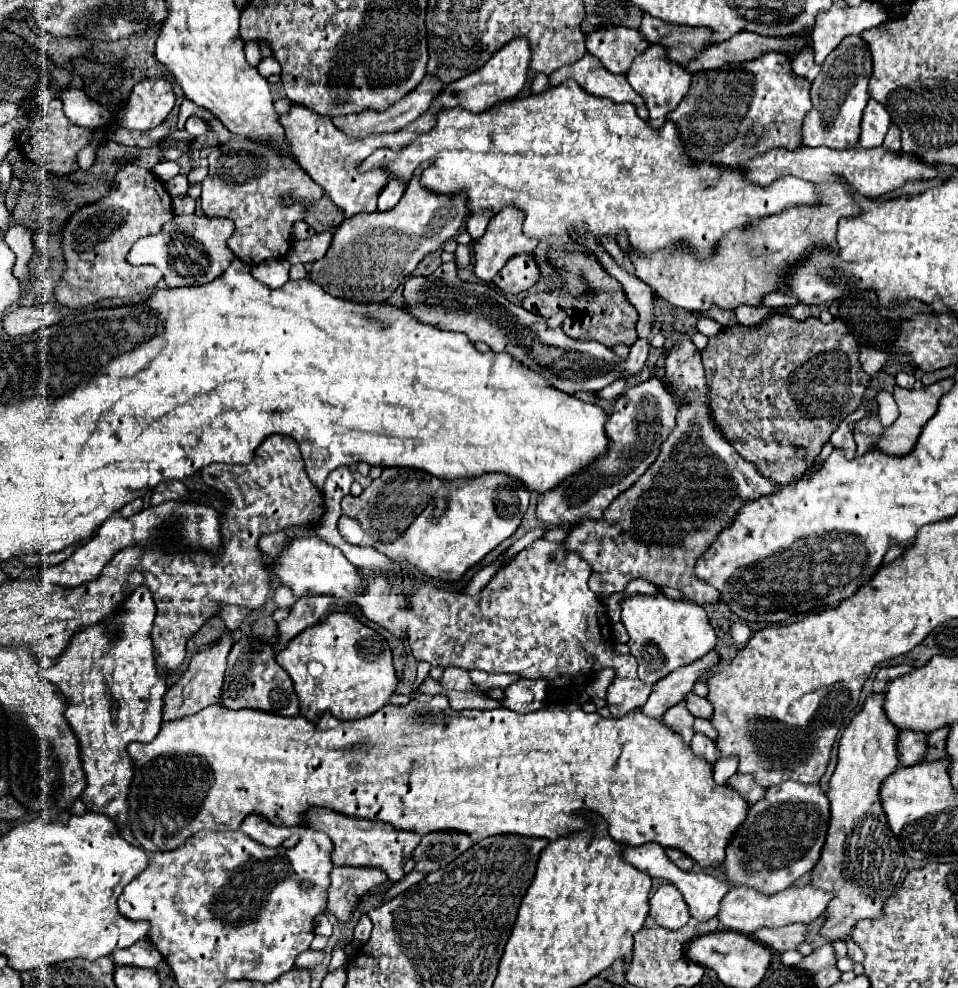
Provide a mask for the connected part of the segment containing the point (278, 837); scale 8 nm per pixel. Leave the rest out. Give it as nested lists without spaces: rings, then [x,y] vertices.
[[[249,814],[245,816],[243,824],[239,826],[241,832],[245,832],[249,838],[257,840],[259,844],[263,846],[281,846],[281,842],[285,838],[289,838],[289,828],[287,826],[277,826],[277,824],[271,824],[269,820],[263,820],[263,816],[257,816],[257,814]]]

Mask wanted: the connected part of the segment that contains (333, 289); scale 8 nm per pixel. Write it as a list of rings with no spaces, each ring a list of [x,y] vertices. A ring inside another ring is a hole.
[[[417,168],[403,198],[393,210],[361,214],[343,220],[325,258],[313,264],[309,280],[325,286],[325,290],[335,298],[361,304],[381,304],[427,254],[435,252],[447,240],[457,236],[459,226],[467,214],[465,196],[443,196],[425,190],[419,184],[421,172],[423,170]]]

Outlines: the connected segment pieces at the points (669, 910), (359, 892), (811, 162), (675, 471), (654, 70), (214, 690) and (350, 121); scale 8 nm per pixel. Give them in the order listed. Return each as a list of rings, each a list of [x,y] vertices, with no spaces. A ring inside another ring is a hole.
[[[663,884],[655,890],[649,900],[649,916],[657,922],[657,926],[679,930],[689,920],[689,908],[673,884]]]
[[[351,866],[333,868],[327,910],[335,914],[341,922],[347,922],[359,898],[371,888],[385,882],[387,874],[377,868],[351,868]]]
[[[801,146],[795,150],[771,150],[759,154],[745,164],[741,164],[747,178],[765,186],[785,174],[793,174],[803,180],[817,184],[821,192],[819,208],[791,208],[785,214],[763,218],[757,224],[731,232],[719,244],[719,252],[709,262],[699,262],[687,250],[661,250],[651,258],[637,254],[625,236],[619,236],[621,250],[631,258],[637,276],[647,282],[661,298],[673,306],[681,306],[693,312],[707,310],[711,304],[717,304],[727,310],[735,310],[739,304],[759,306],[761,298],[769,292],[777,292],[783,286],[783,274],[795,266],[813,246],[835,246],[837,222],[843,216],[855,216],[859,206],[853,202],[851,194],[845,192],[845,184],[857,190],[863,196],[877,198],[885,192],[905,184],[905,180],[921,180],[937,176],[937,170],[921,164],[913,154],[895,154],[883,148],[851,148],[851,150],[831,150],[831,148],[809,148]]]
[[[687,334],[681,338],[666,357],[665,382],[675,384],[683,406],[679,408],[675,430],[661,446],[659,458],[629,490],[613,500],[603,518],[573,526],[563,540],[567,550],[577,552],[591,564],[593,592],[597,596],[623,592],[631,582],[621,580],[621,574],[625,574],[645,578],[655,586],[675,588],[697,604],[719,602],[719,592],[693,576],[693,562],[707,550],[725,524],[731,524],[745,500],[773,494],[777,488],[753,464],[745,462],[709,420],[701,354]]]
[[[651,44],[637,60],[633,62],[631,70],[627,72],[627,80],[633,86],[633,90],[645,100],[645,106],[649,110],[649,124],[653,128],[659,128],[667,114],[677,108],[677,104],[683,100],[685,92],[689,90],[691,84],[691,74],[677,62],[669,60],[665,56],[665,48],[657,48],[657,44]]]
[[[227,628],[219,640],[211,648],[201,650],[195,654],[189,662],[189,668],[183,672],[183,676],[167,690],[165,694],[165,708],[163,708],[163,720],[177,720],[187,714],[195,714],[211,704],[219,702],[219,692],[223,686],[223,676],[227,670],[227,654],[233,646],[233,632]]]
[[[425,76],[425,80],[409,92],[409,96],[401,98],[397,104],[387,108],[385,112],[377,110],[365,110],[359,114],[347,114],[347,116],[335,116],[331,118],[337,128],[341,128],[345,134],[353,138],[369,136],[369,134],[385,134],[385,132],[397,132],[417,120],[433,102],[433,98],[443,90],[443,84],[437,78]]]

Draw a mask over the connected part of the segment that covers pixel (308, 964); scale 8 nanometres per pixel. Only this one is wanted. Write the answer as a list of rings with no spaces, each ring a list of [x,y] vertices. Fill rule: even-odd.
[[[309,950],[309,952],[303,952],[303,954],[295,960],[295,966],[297,966],[297,968],[313,970],[313,968],[319,966],[323,960],[325,960],[325,952],[323,952],[323,950]]]

